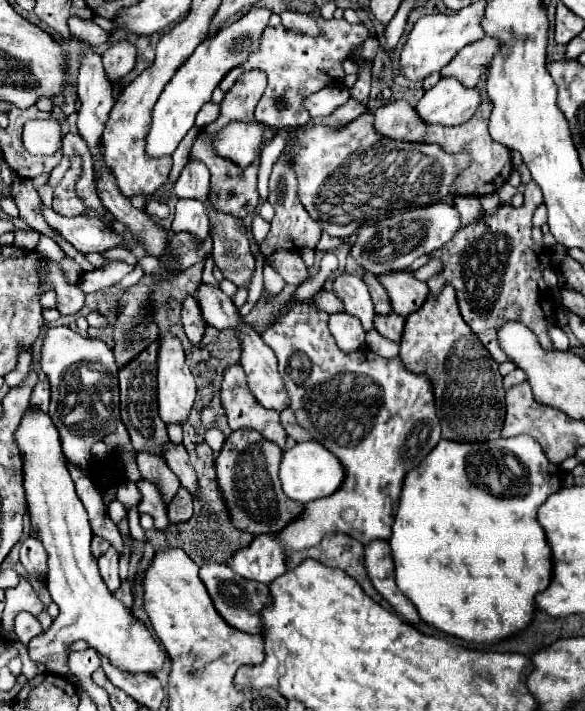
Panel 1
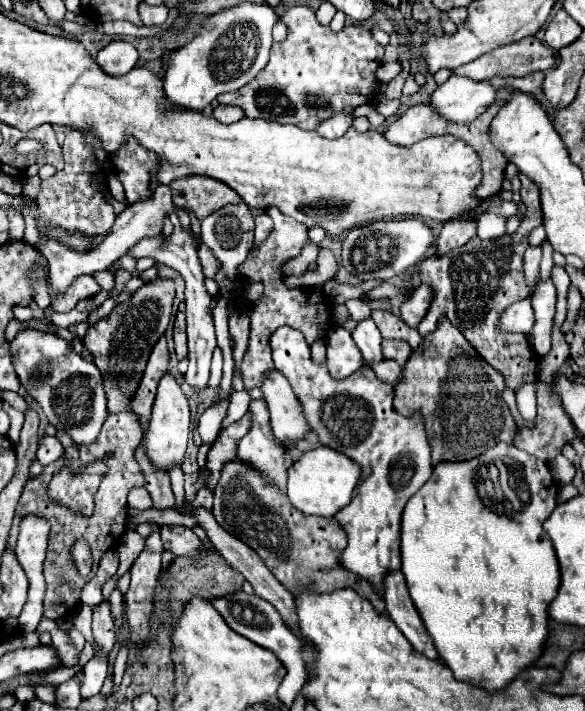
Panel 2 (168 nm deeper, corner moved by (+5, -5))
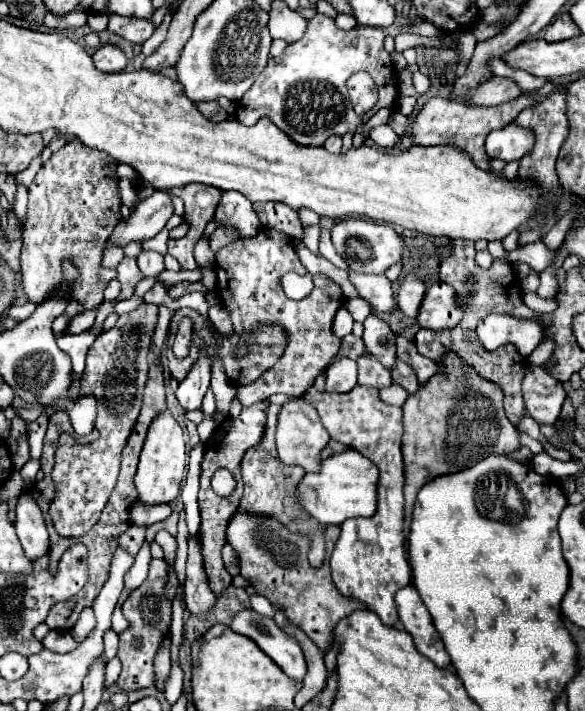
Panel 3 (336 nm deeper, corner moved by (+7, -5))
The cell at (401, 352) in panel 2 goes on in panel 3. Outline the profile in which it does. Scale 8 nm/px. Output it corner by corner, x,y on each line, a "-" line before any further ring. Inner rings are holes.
396,358
394,366
392,366
392,380
400,386
404,386
410,394
414,394
414,390
418,390
418,378
414,374
414,370
410,370
410,366
406,366
406,362
402,362
400,358

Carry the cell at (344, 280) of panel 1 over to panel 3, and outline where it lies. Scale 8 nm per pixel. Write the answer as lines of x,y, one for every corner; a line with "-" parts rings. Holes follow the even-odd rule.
368,350
356,362
358,362
358,382
360,384
374,386
374,388
382,388
382,386
390,386
392,384
390,370
384,368
382,362
374,354
370,354

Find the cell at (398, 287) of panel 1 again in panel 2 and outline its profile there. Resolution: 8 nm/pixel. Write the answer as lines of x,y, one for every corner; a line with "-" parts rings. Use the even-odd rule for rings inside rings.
420,284
420,286
412,292
412,296
402,304
402,308
400,308
402,320
404,320
408,326
416,328
416,326
422,322
422,318
426,316
428,308
430,308
430,302
432,302
432,296
434,296
432,286

